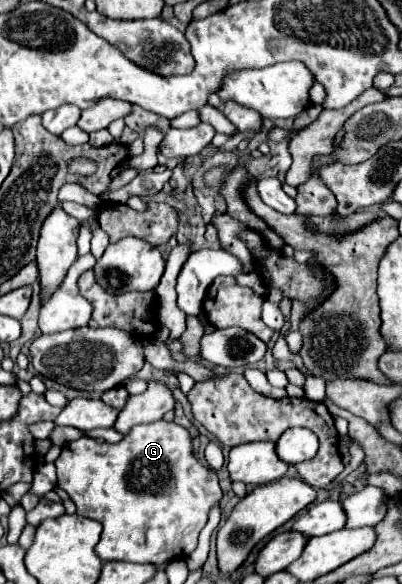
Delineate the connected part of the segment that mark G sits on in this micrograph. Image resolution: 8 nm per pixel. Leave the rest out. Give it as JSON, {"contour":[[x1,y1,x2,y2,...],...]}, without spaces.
{"contour":[[153,422,135,426,119,444,95,442,87,436,63,446,61,456,55,460,57,486,63,488,77,506,79,516,93,518,103,524,101,540,95,554,103,562,123,560,137,564,165,566,171,558,185,558,197,548,197,538,207,524,209,512,223,498,217,474,201,464,193,454,189,432,175,422]]}

